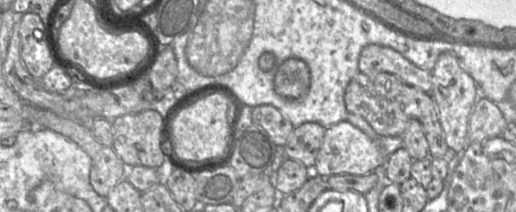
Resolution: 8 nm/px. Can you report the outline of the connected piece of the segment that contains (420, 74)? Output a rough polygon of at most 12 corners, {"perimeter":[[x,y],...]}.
{"perimeter":[[372,44],[360,53],[362,73],[396,75],[425,93],[432,72],[399,52]]}

